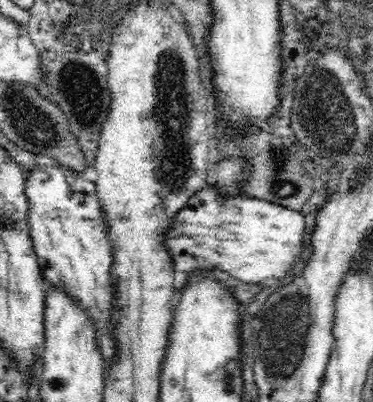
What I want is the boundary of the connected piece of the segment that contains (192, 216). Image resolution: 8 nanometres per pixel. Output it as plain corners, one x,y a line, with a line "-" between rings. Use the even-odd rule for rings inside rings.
205,183
191,195
188,203
174,216
170,229
164,234
162,245
171,255
174,272
199,272
201,270
221,270
229,276
246,282
259,284
266,278
283,278
295,261
303,255
308,237
305,234
304,216
275,202
250,197
242,191
223,195
215,185

